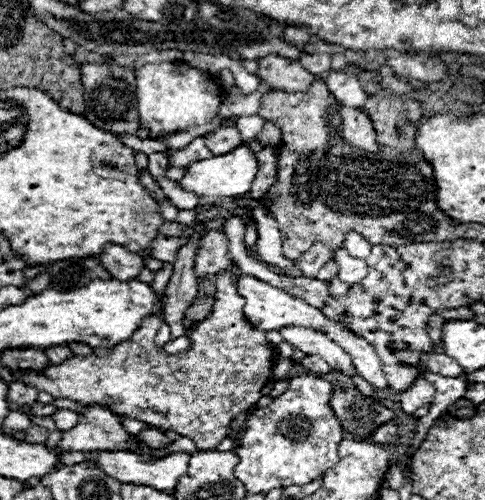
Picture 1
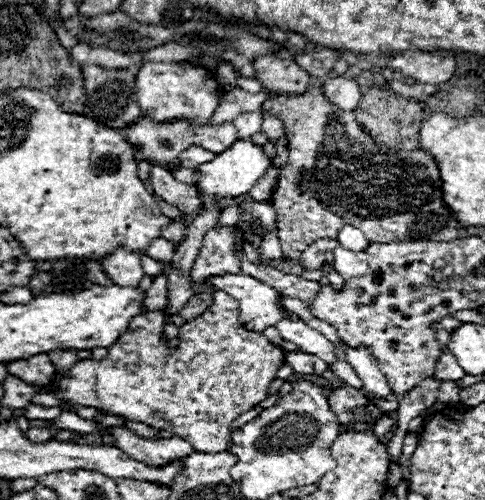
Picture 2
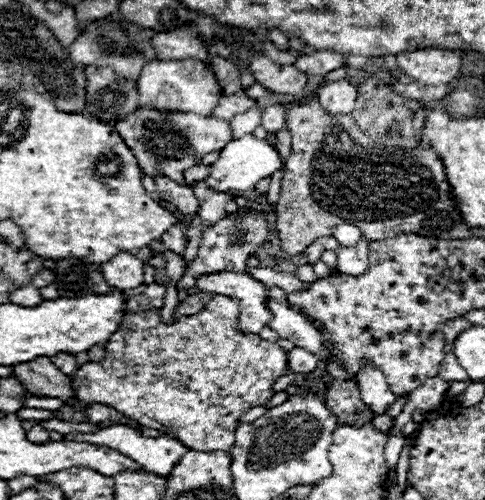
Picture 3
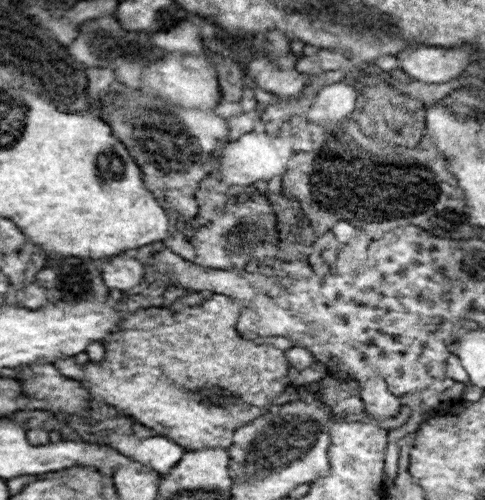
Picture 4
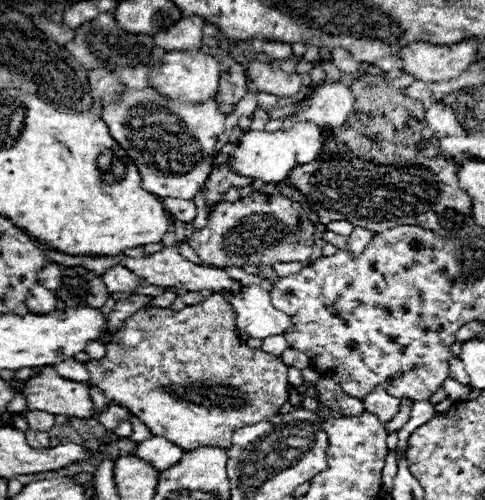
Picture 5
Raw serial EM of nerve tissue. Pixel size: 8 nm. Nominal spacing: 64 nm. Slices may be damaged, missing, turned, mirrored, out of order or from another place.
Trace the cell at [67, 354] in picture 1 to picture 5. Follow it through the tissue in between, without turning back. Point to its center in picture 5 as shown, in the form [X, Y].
[72, 371]

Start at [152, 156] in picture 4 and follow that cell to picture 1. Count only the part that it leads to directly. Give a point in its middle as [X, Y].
[222, 140]

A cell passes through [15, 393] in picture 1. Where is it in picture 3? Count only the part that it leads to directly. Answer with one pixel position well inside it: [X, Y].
[10, 396]

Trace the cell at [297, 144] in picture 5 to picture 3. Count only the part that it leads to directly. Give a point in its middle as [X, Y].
[243, 163]

